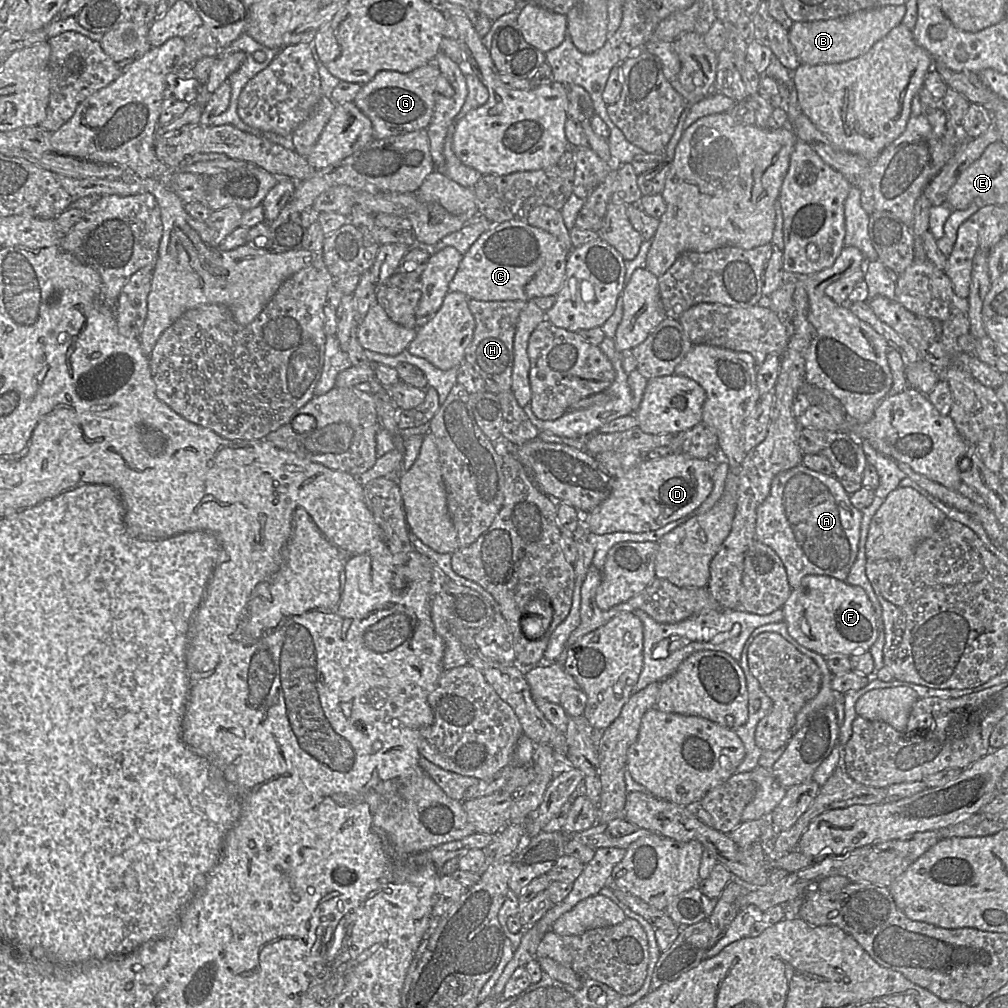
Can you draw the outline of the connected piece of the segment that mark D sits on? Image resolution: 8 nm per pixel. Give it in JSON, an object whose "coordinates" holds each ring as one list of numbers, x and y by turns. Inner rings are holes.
{"coordinates":[[675,454,658,459,644,459,619,478,614,478,613,487,607,498,592,511,582,515,582,522,589,532,604,535,614,532,650,532,681,519,698,509,713,489,716,459,697,459]]}

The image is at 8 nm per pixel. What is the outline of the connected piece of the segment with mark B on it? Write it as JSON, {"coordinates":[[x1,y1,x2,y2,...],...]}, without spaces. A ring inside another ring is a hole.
{"coordinates":[[887,5,859,10,835,19,794,22,789,29,789,40,801,64,845,62,868,52,877,41,902,23,905,13,905,5]]}

